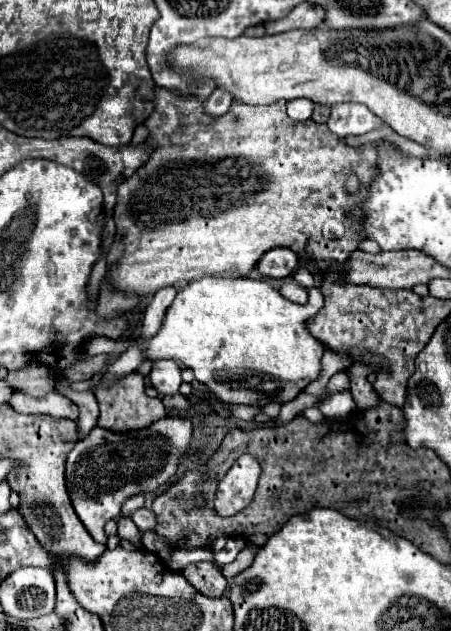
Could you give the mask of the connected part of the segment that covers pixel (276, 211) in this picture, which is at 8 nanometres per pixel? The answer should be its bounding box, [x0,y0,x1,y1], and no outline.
[109,88,375,296]

